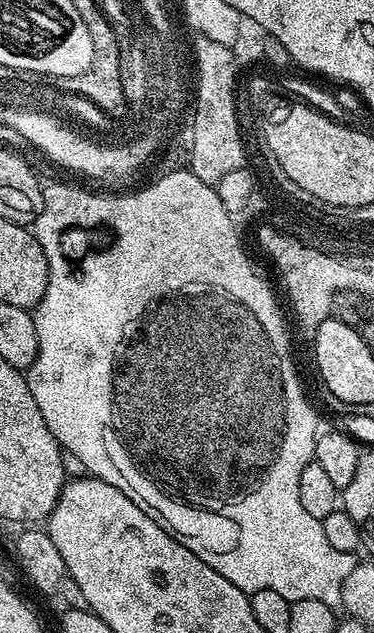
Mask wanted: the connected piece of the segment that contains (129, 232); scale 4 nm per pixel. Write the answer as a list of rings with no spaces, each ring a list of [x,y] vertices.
[[[187,168],[172,170],[163,177],[156,177],[154,181],[155,188],[145,191],[139,197],[119,201],[109,200],[109,202],[103,200],[103,204],[87,204],[89,202],[87,198],[85,200],[67,198],[69,194],[65,194],[62,187],[52,187],[52,189],[43,187],[43,211],[35,218],[33,233],[47,257],[47,267],[51,279],[47,285],[45,296],[33,311],[39,352],[37,360],[25,374],[29,392],[33,392],[33,396],[37,400],[37,408],[41,408],[41,416],[45,416],[45,424],[49,424],[49,432],[53,432],[53,436],[59,441],[63,450],[77,454],[78,459],[85,464],[90,477],[105,480],[109,484],[113,484],[113,488],[125,492],[125,496],[129,496],[129,500],[133,500],[133,504],[137,504],[137,508],[141,508],[141,512],[145,512],[145,516],[149,516],[149,520],[153,520],[162,530],[169,532],[169,536],[173,536],[173,540],[177,540],[182,546],[189,548],[189,552],[193,552],[193,556],[205,560],[205,564],[209,564],[209,568],[221,572],[221,576],[225,576],[225,580],[229,580],[229,584],[237,584],[237,588],[241,588],[248,595],[261,588],[273,588],[273,592],[285,596],[285,600],[292,603],[297,600],[321,600],[321,604],[329,604],[332,608],[342,607],[343,585],[349,572],[353,572],[353,568],[357,565],[357,558],[355,554],[349,552],[337,552],[337,548],[333,548],[325,536],[322,521],[309,516],[309,512],[305,512],[305,508],[301,504],[297,483],[301,480],[301,468],[305,468],[314,459],[315,440],[321,433],[321,425],[319,426],[319,418],[315,415],[314,408],[307,403],[307,398],[303,395],[303,386],[299,383],[299,374],[295,371],[294,360],[291,359],[291,342],[287,339],[287,326],[283,323],[282,316],[279,315],[279,302],[275,299],[275,294],[271,291],[266,276],[251,263],[250,256],[243,251],[243,246],[239,243],[238,236],[235,235],[235,226],[231,223],[234,222],[232,215],[228,214],[221,204],[214,185],[203,183]]]

